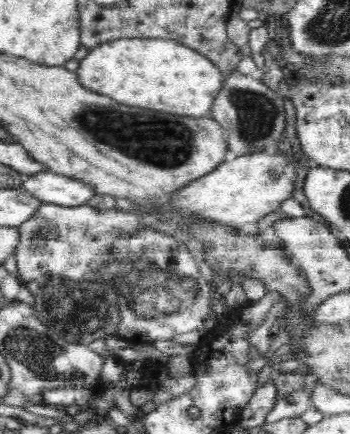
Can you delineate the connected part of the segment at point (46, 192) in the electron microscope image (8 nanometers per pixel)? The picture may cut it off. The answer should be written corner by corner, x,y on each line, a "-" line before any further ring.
48,169
26,176
22,189
43,203
58,204
62,207
87,205
95,196
94,188
86,182
56,174

